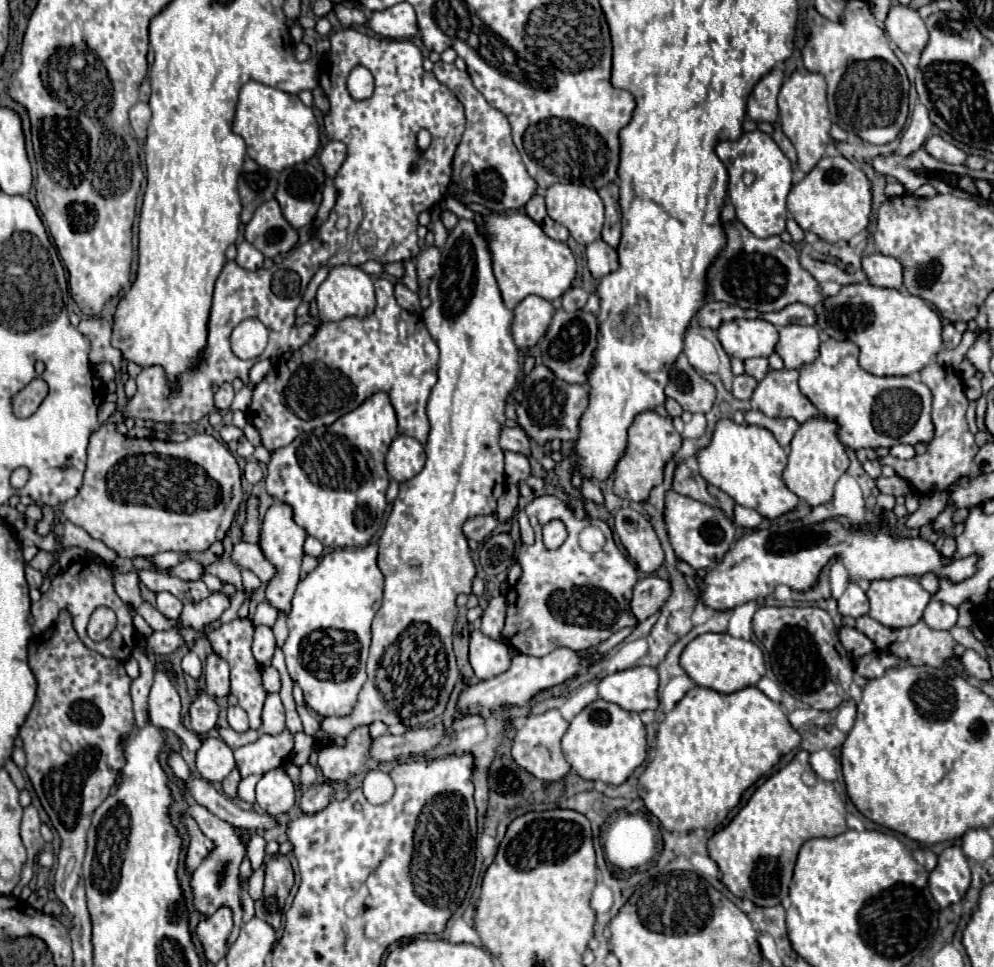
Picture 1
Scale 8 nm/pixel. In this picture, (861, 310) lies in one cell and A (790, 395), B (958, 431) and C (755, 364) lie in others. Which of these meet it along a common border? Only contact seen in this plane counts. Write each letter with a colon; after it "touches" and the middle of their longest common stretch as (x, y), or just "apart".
A: apart
B: touches (925, 365)
C: apart

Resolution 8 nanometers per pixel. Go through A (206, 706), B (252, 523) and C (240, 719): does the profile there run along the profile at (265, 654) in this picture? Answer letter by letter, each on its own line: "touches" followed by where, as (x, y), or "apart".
A: apart
B: apart
C: apart

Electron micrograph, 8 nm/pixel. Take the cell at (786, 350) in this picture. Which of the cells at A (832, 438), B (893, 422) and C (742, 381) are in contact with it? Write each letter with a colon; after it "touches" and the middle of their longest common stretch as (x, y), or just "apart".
A: apart
B: touches (814, 359)
C: apart

